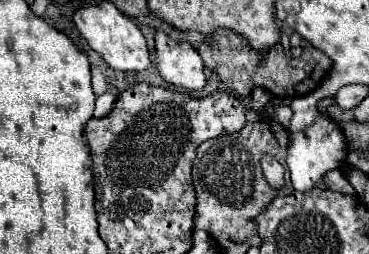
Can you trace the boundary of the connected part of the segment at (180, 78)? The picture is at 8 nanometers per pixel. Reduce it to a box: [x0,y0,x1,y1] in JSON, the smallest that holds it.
[157,32,205,90]

